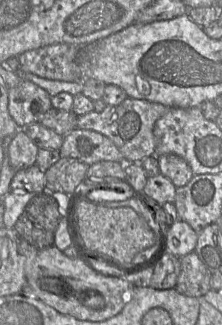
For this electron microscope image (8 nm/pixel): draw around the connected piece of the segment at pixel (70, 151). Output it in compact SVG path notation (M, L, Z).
M74 129L63 136L59 154L60 157L73 158L86 165L100 161L124 163L121 153L109 138L85 129Z

